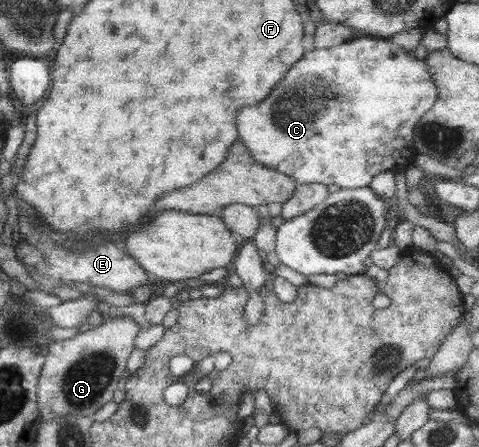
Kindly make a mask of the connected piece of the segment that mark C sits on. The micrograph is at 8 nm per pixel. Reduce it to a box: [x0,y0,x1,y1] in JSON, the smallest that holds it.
[235,35,437,189]

